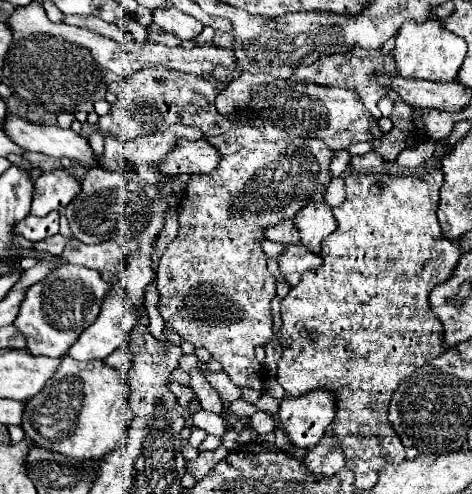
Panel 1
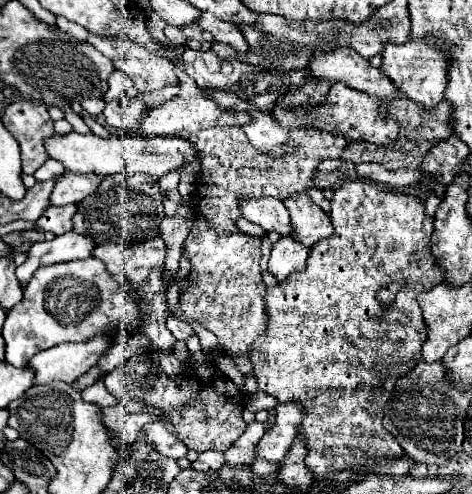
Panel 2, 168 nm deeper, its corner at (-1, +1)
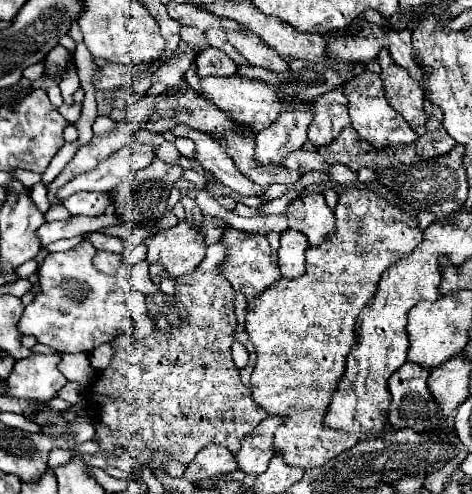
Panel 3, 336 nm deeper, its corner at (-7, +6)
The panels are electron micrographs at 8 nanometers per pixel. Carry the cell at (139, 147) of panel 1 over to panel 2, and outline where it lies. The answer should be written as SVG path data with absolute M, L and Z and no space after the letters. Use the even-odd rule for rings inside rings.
M179 78L181 82L181 92L173 98L166 101L159 108L147 112L147 116L141 122L141 132L145 134L175 134L179 130L185 130L195 134L199 130L205 128L213 128L213 126L243 126L245 122L249 122L249 118L241 116L241 114L231 114L231 112L223 112L207 94L203 94L203 90L193 82L193 78Z

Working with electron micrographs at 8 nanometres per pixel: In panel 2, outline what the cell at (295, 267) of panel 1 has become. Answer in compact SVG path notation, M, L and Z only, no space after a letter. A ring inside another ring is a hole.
M283 236L277 244L273 244L271 258L269 258L269 272L283 282L295 270L305 270L309 258L309 248L301 246L291 236Z

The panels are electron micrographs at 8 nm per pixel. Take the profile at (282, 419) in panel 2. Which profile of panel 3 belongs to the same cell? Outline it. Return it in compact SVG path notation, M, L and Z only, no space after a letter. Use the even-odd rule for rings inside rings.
M267 417L263 419L249 435L241 439L241 449L233 455L237 463L237 471L243 471L247 475L261 475L271 457L271 437L279 425L279 417Z

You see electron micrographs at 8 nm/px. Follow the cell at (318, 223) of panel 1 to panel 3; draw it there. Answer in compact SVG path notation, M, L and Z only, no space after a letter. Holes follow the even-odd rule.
M305 193L289 203L285 211L289 229L305 233L309 245L319 245L335 229L335 215L321 193Z

